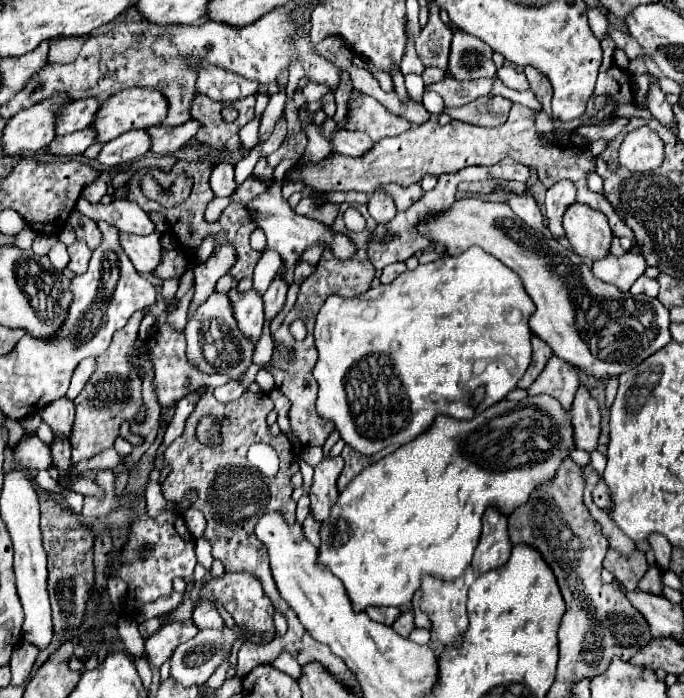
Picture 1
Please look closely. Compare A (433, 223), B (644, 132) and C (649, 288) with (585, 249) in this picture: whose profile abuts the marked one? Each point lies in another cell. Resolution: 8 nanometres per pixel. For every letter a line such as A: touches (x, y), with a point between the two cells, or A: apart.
A: touches (573, 248)
B: apart
C: apart

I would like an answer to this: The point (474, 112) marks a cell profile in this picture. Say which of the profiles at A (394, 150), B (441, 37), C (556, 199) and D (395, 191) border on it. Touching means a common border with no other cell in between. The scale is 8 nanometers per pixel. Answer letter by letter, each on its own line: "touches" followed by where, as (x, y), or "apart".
A: touches (482, 125)
B: apart
C: apart
D: apart

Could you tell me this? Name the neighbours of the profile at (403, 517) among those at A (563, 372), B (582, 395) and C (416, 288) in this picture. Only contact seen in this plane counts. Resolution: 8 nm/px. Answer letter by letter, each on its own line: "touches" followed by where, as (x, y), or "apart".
A: touches (553, 397)
B: touches (573, 428)
C: touches (432, 423)

